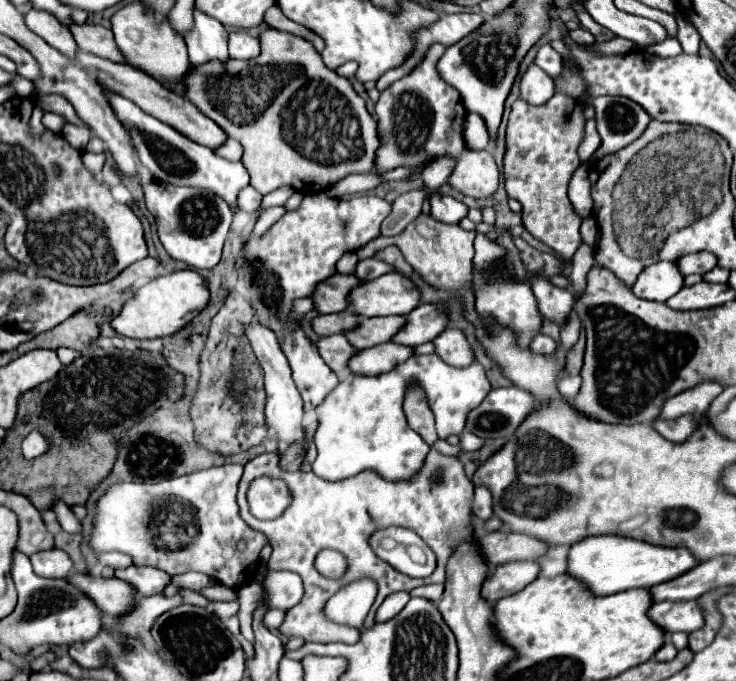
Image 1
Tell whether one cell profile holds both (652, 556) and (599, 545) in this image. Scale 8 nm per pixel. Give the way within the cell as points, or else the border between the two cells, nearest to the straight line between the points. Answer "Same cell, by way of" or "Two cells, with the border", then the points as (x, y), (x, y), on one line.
Same cell, by way of (640, 556)

